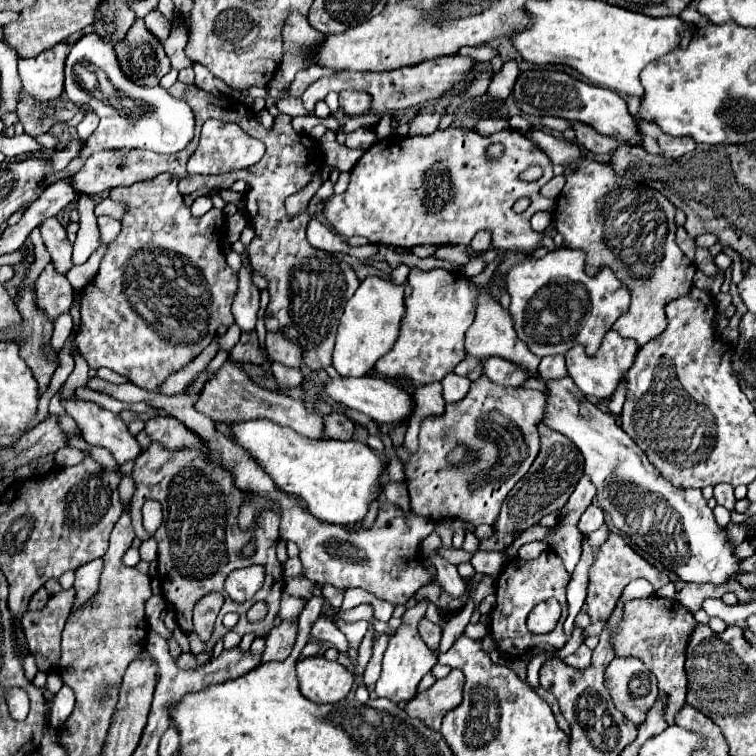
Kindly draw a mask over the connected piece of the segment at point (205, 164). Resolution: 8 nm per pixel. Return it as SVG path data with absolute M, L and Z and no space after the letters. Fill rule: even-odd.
M209 119L202 126L201 137L196 151L189 158L189 174L223 174L239 168L249 168L257 164L265 154L265 144L249 138L235 123Z

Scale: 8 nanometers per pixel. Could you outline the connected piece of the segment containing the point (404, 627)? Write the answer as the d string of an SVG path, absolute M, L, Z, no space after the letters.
M423 598L403 614L401 626L391 636L389 646L385 650L385 656L383 656L383 670L381 670L381 676L379 676L377 684L375 684L375 694L377 696L385 696L385 698L389 698L389 700L393 700L397 704L403 702L403 700L409 702L417 694L415 690L417 690L419 680L437 664L437 656L425 646L425 642L421 640L421 636L417 632L417 626L425 618L429 602L431 602L429 598Z

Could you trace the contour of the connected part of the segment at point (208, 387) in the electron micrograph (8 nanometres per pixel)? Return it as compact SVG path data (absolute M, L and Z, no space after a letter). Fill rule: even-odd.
M229 361L228 368L227 366L221 368L213 378L209 378L205 382L201 396L197 400L197 410L205 412L205 416L209 416L211 420L219 420L219 422L267 418L267 420L273 420L281 426L289 426L307 438L321 438L321 430L323 430L321 416L307 412L299 400L293 400L289 396L283 396L273 390L257 386L245 370Z

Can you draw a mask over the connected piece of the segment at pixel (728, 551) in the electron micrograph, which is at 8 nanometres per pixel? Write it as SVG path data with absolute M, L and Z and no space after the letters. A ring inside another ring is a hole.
M569 376L541 382L547 384L543 424L561 432L579 448L585 458L583 474L589 476L591 484L597 488L599 508L611 516L613 524L623 534L685 582L721 584L737 572L739 560L733 556L733 546L727 542L721 526L715 524L701 490L677 488L665 480L641 448L621 430L615 418L589 402Z

